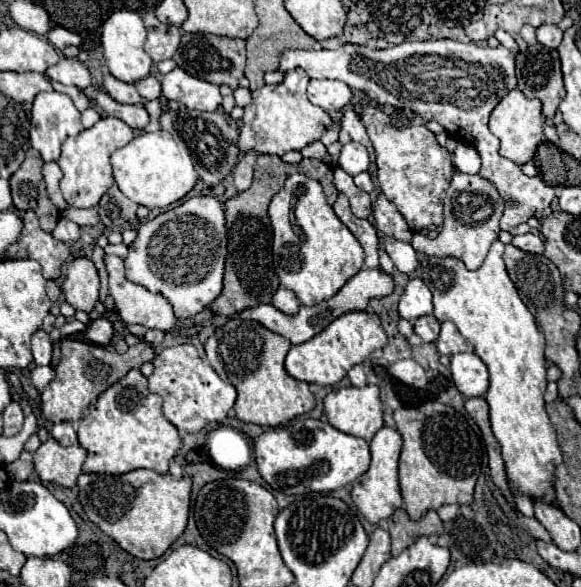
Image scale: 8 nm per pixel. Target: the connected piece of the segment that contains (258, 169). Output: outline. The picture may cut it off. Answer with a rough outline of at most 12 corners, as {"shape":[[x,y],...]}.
{"shape":[[259,155],[253,185],[225,203],[229,253],[211,311],[231,317],[271,303],[271,197],[289,173],[321,183],[333,203],[333,171]]}

